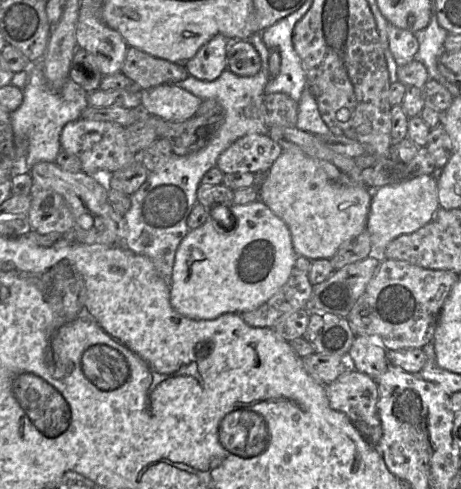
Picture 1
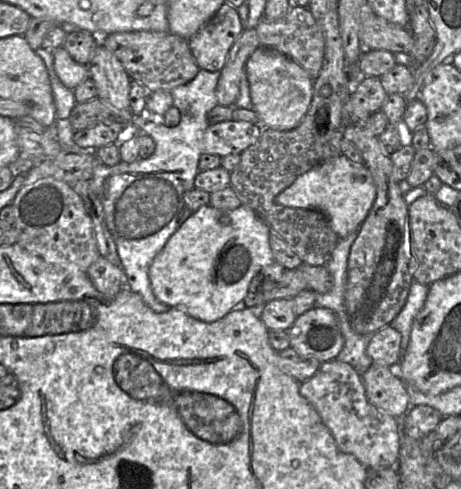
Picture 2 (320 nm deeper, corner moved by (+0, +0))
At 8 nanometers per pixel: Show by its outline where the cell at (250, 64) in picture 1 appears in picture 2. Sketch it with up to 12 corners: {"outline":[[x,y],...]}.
{"outline":[[260,46],[248,58],[253,111],[289,131],[314,81],[295,60]]}

